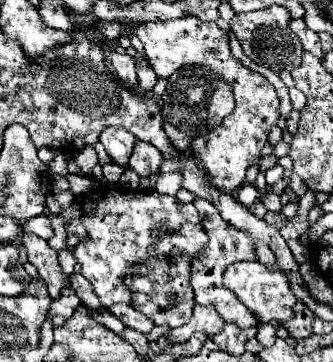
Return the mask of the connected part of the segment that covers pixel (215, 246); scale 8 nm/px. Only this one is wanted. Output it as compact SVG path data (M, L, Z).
M196 198L192 202L198 208L200 214L200 222L202 228L208 234L208 244L202 248L202 254L198 254L198 258L192 260L192 276L194 278L194 296L196 296L196 304L200 306L214 306L218 310L218 314L226 320L226 322L234 322L240 328L248 328L248 326L256 326L258 318L254 318L254 314L250 314L250 310L246 310L246 306L242 306L242 302L238 302L236 294L224 288L222 282L222 274L226 272L226 268L234 262L240 260L254 260L256 252L252 246L250 236L242 234L240 230L234 230L234 226L230 226L228 222L222 220L222 216L218 214L218 210L214 210L214 206L210 206L210 202Z

